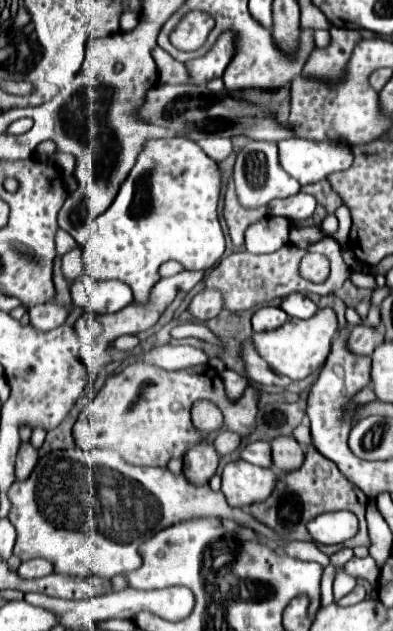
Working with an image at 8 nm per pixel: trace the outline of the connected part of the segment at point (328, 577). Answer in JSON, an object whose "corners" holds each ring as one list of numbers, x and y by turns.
{"corners":[[328,565,322,573,322,607,330,605,334,601,333,583,334,575,336,575,336,567]]}

